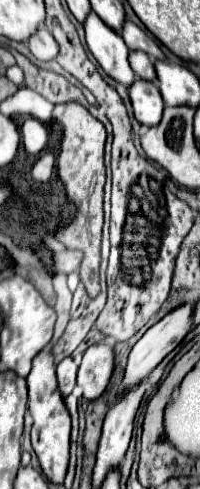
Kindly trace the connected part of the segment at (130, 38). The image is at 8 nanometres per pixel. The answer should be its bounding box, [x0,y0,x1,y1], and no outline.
[121,21,165,61]

